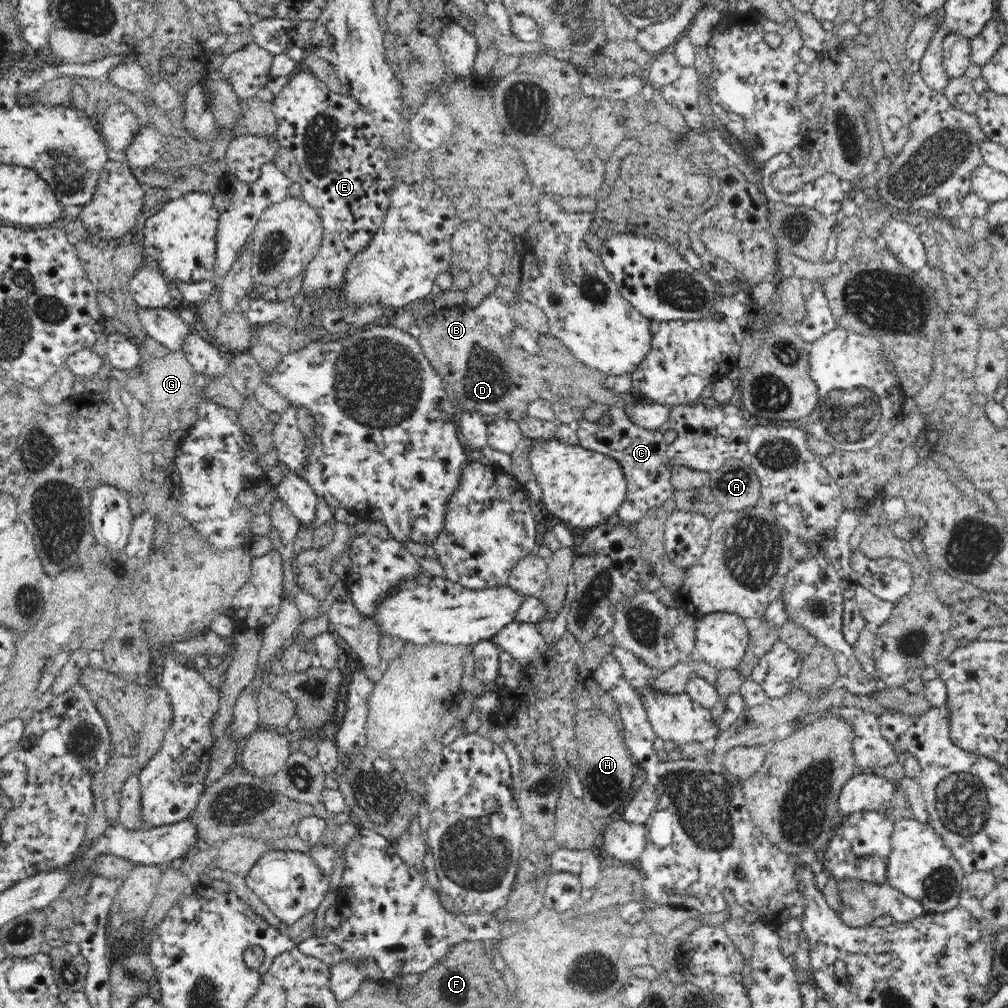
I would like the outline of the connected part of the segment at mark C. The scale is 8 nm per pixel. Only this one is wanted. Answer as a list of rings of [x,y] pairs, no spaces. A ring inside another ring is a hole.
[[[699,401],[695,405],[672,407],[668,420],[655,432],[638,427],[630,421],[621,404],[610,407],[606,415],[610,418],[608,425],[582,418],[578,421],[576,432],[582,448],[611,456],[623,468],[628,492],[617,514],[620,522],[628,526],[634,526],[648,510],[662,506],[672,497],[675,489],[670,481],[669,468],[673,465],[686,466],[700,472],[712,472],[722,468],[726,461],[741,459],[749,452],[747,418],[742,415],[740,408],[733,405],[708,406]],[[668,430],[676,432],[676,438],[670,444],[664,438]]]

